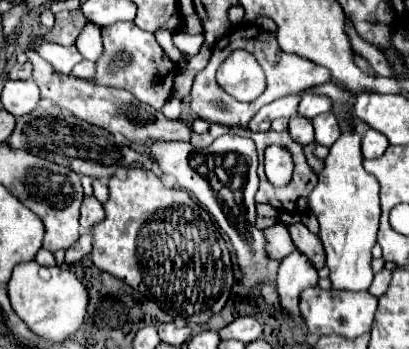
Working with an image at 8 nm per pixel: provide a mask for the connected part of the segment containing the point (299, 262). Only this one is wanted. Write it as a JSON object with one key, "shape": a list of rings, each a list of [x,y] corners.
{"shape":[[[295,250],[281,262],[279,274],[277,274],[280,306],[283,306],[283,310],[293,318],[295,324],[301,320],[299,302],[297,302],[299,292],[303,288],[317,286],[317,280],[319,280],[318,271],[307,260],[307,256],[303,256],[301,252]]]}

